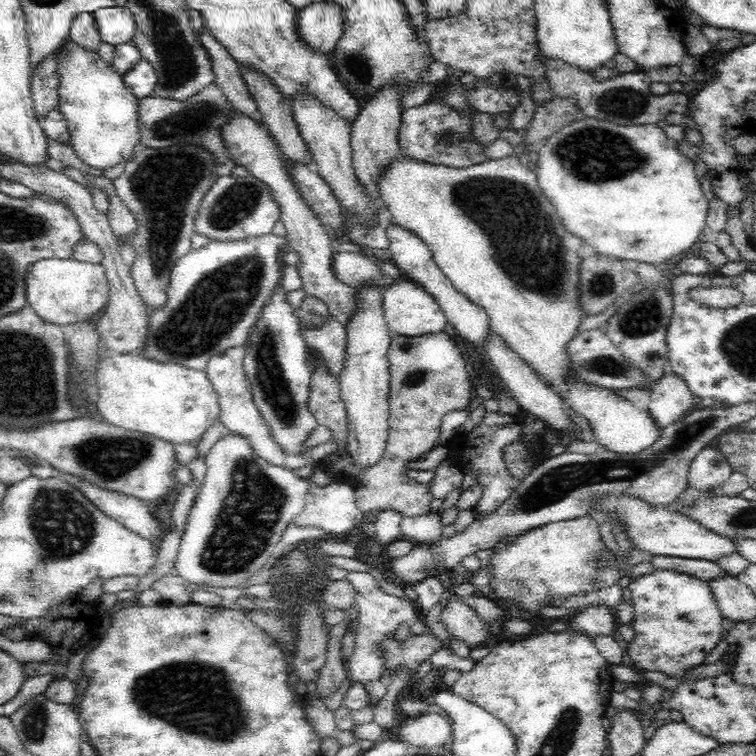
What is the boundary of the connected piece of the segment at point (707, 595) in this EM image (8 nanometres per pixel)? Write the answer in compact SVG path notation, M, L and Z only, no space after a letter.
M658 570L633 579L627 590L627 599L634 608L631 627L634 639L628 643L626 652L634 668L640 672L664 672L667 676L682 678L693 668L703 664L712 649L723 639L726 627L708 583L680 571Z

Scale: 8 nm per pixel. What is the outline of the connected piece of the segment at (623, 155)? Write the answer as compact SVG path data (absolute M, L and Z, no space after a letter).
M587 117L583 120L573 121L572 124L562 127L545 140L544 146L538 150L537 168L538 184L542 194L552 202L556 208L560 220L564 222L564 228L570 234L580 236L586 244L596 250L596 254L608 258L620 260L636 260L640 263L653 265L664 264L674 255L687 251L690 247L694 249L699 241L700 231L705 227L705 218L709 209L708 199L702 193L700 182L694 171L694 162L690 162L677 147L677 141L670 140L662 128L656 125L646 124L640 126L620 126L614 122L606 122L596 117Z

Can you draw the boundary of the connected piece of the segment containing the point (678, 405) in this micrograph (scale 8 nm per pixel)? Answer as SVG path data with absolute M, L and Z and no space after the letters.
M664 373L650 394L647 413L661 430L668 424L679 421L692 410L694 404L694 395L690 389L673 373Z

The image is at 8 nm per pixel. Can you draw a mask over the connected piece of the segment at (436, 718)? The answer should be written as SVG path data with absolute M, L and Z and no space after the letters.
M419 714L418 718L414 720L405 720L398 728L397 738L410 746L425 746L432 748L432 746L444 746L448 742L451 735L451 724L438 714Z

